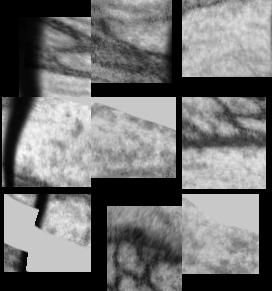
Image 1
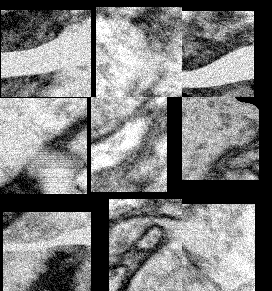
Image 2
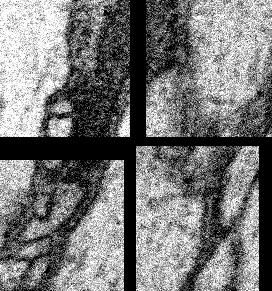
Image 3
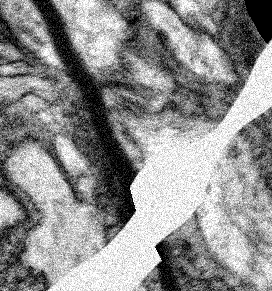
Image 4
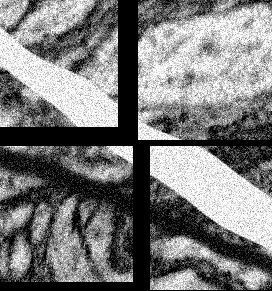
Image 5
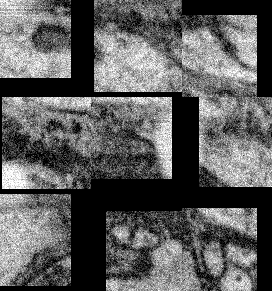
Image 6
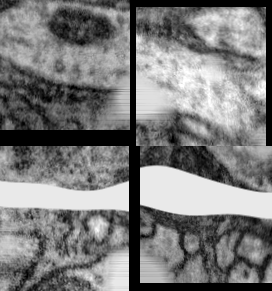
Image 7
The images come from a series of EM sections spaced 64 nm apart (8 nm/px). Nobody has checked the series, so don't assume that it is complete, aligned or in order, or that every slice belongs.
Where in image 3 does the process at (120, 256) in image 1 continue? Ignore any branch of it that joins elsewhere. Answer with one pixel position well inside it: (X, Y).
(37, 272)

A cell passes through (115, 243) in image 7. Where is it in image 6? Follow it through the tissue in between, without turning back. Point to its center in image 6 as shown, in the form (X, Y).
(143, 239)

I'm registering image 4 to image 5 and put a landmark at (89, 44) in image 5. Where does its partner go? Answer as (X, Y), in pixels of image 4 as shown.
(175, 90)

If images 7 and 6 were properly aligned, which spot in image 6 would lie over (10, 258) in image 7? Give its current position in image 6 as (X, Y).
(0, 240)

